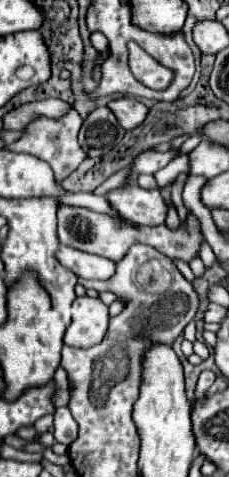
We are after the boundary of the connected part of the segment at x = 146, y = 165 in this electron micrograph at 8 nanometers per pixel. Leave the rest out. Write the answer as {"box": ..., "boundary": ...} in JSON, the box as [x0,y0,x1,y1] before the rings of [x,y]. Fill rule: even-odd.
{"box":[132,148,180,180],"boundary":[[[174,148],[170,154],[156,154],[154,150],[146,150],[134,160],[134,170],[132,170],[132,180],[136,180],[140,174],[154,174],[160,168],[164,168],[168,162],[172,162],[180,152]]]}

